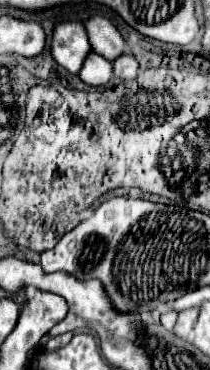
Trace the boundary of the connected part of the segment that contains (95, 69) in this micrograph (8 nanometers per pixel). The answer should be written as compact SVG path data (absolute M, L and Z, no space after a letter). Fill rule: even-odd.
M89 54L85 66L79 72L79 78L89 86L105 86L113 78L113 66L99 54Z

